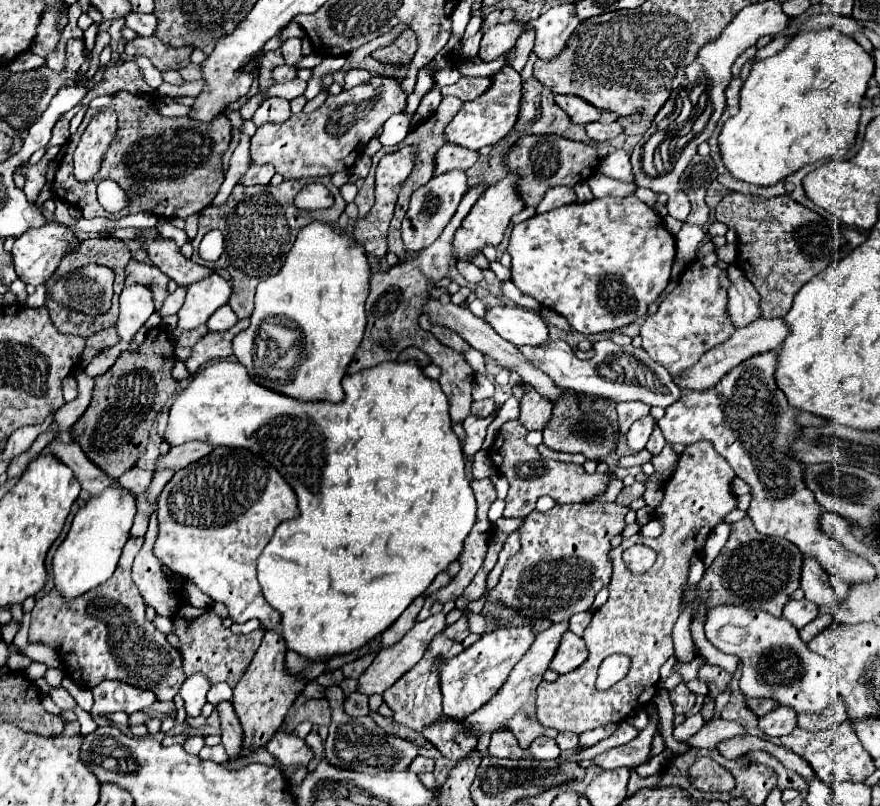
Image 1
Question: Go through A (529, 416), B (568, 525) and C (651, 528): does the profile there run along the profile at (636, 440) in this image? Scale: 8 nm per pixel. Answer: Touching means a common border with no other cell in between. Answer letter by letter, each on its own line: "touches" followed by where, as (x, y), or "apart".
A: apart
B: apart
C: apart

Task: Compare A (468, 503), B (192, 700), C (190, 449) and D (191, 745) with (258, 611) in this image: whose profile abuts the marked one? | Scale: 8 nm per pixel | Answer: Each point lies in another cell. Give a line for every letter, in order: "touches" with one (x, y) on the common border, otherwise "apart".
A: touches (272, 535)
B: apart
C: touches (195, 460)
D: apart

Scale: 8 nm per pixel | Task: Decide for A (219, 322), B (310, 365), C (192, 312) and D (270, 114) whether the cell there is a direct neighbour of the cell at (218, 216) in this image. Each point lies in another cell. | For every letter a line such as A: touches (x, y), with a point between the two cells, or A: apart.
A: touches (233, 311)
B: touches (288, 253)
C: touches (231, 292)
D: apart

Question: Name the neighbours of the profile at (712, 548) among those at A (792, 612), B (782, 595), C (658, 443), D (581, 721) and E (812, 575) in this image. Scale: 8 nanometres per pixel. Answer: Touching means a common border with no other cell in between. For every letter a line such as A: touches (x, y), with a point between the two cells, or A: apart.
A: apart
B: touches (721, 548)
C: apart
D: touches (708, 537)
E: apart

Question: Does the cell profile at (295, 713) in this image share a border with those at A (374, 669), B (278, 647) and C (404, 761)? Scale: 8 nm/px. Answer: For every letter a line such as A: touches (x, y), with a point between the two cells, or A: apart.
A: apart
B: touches (289, 708)
C: touches (329, 709)

